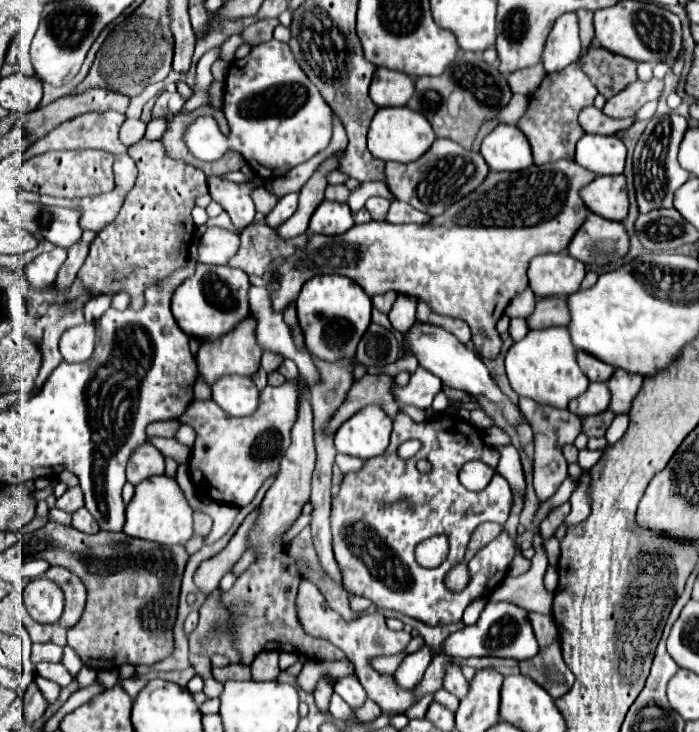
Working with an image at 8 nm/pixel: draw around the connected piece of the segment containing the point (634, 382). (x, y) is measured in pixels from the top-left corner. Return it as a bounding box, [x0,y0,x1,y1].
[608,368,644,414]

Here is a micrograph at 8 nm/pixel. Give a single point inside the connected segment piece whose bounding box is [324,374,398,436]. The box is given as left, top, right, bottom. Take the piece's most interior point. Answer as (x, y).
(371, 389)

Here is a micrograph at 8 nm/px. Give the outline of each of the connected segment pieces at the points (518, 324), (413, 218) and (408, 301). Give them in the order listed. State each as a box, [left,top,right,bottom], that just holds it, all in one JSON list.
[[509,318,528,342],[386,200,430,224],[388,294,416,334]]

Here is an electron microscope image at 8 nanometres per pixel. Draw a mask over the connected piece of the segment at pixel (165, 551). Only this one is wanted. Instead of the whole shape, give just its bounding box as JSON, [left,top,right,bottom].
[24,522,188,670]

